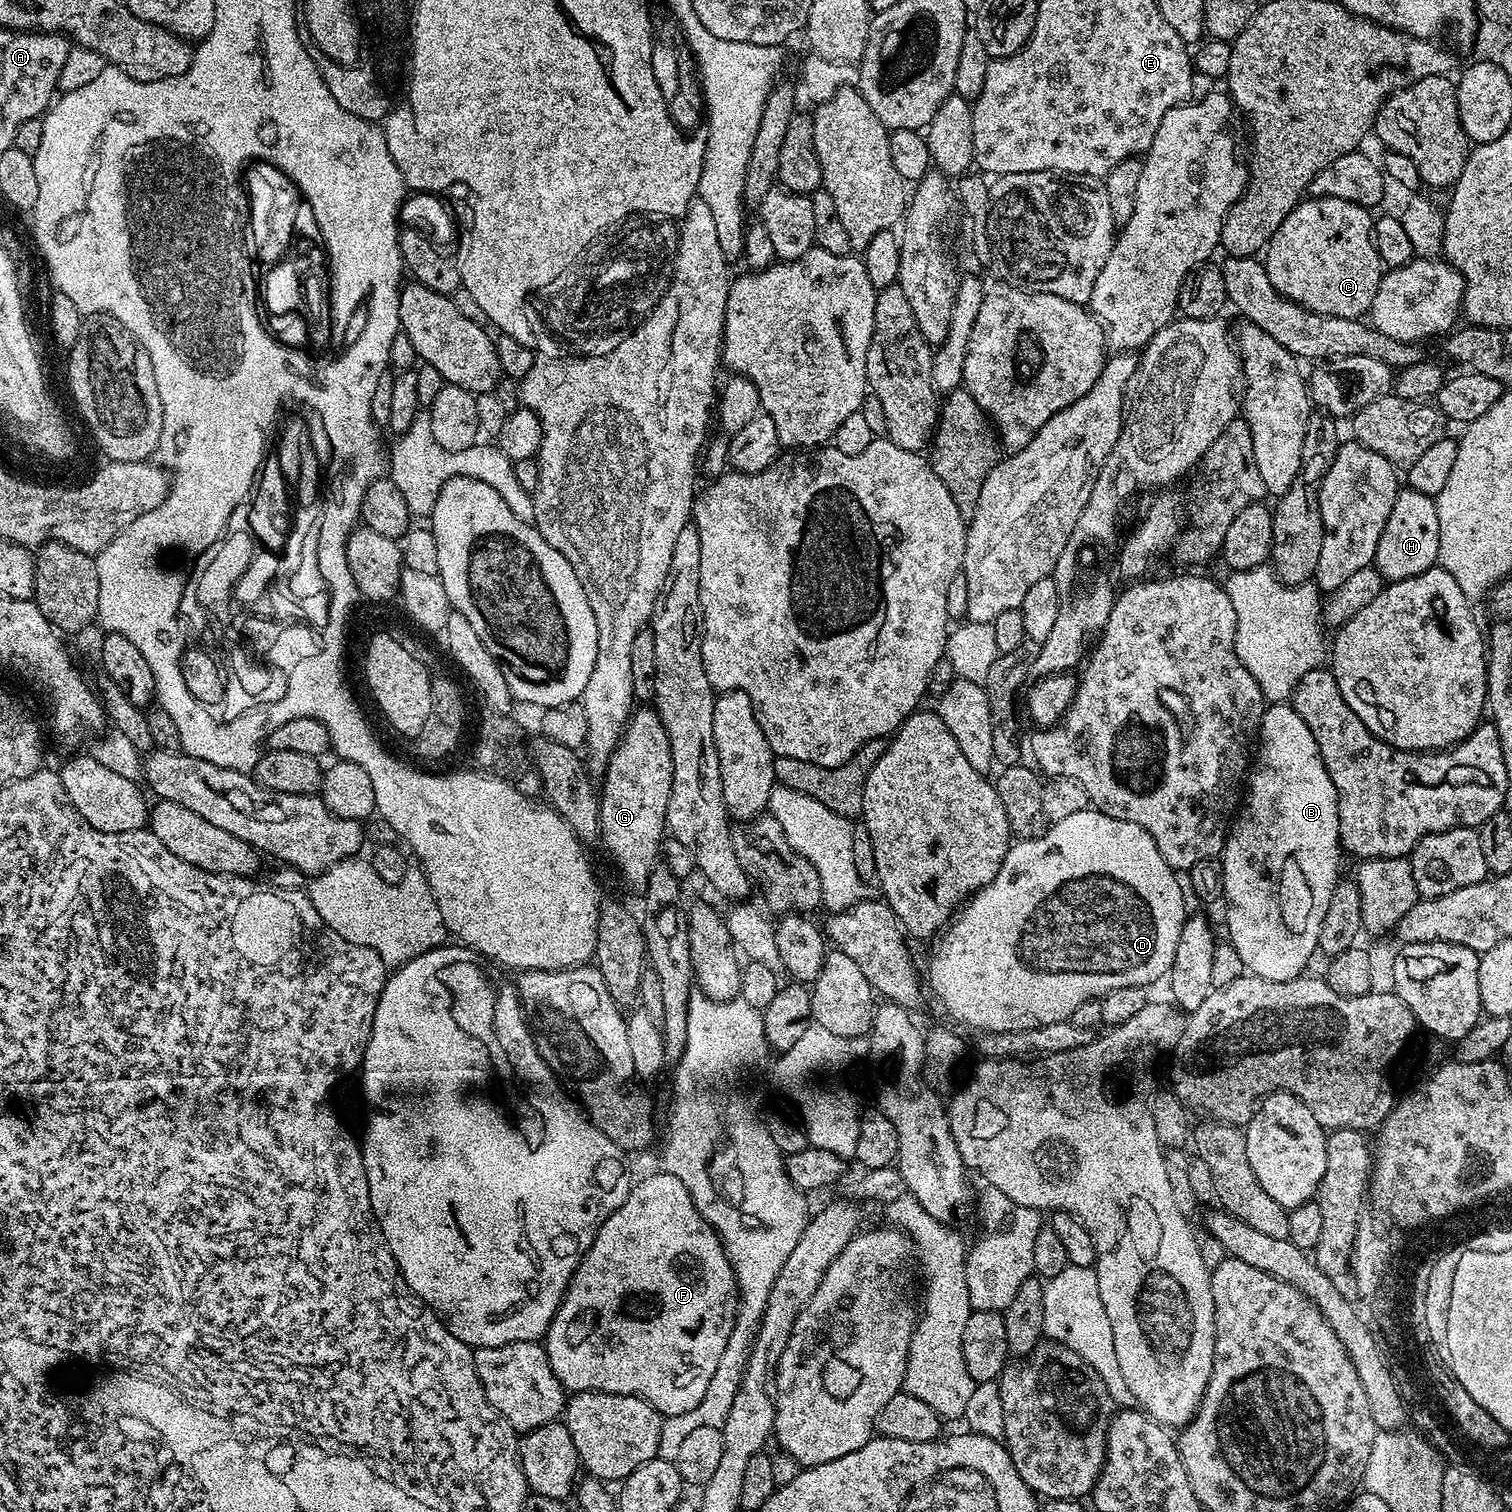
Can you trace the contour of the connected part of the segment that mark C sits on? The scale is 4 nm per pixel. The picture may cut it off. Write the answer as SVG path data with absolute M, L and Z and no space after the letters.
M1336 197L1304 198L1278 226L1262 256L1274 290L1322 316L1351 320L1371 309L1382 265L1372 241L1373 217L1363 203Z

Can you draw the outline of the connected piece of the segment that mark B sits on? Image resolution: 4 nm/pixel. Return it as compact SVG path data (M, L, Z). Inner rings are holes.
M1272 702L1265 707L1264 717L1260 720L1260 731L1258 733L1258 751L1254 756L1254 767L1246 780L1248 792L1243 797L1244 809L1239 809L1238 815L1231 821L1228 829L1228 839L1224 842L1222 863L1224 866L1224 894L1223 899L1228 900L1228 936L1227 939L1238 950L1245 969L1251 975L1261 976L1274 982L1286 982L1295 980L1297 976L1305 971L1304 968L1312 960L1312 955L1317 955L1320 943L1318 934L1322 926L1322 918L1326 918L1326 906L1330 906L1332 891L1338 879L1336 873L1336 859L1342 856L1340 847L1340 819L1338 818L1338 798L1334 790L1334 782L1326 770L1326 766L1320 757L1318 742L1314 742L1314 734L1310 734L1310 728L1296 709L1288 702Z

